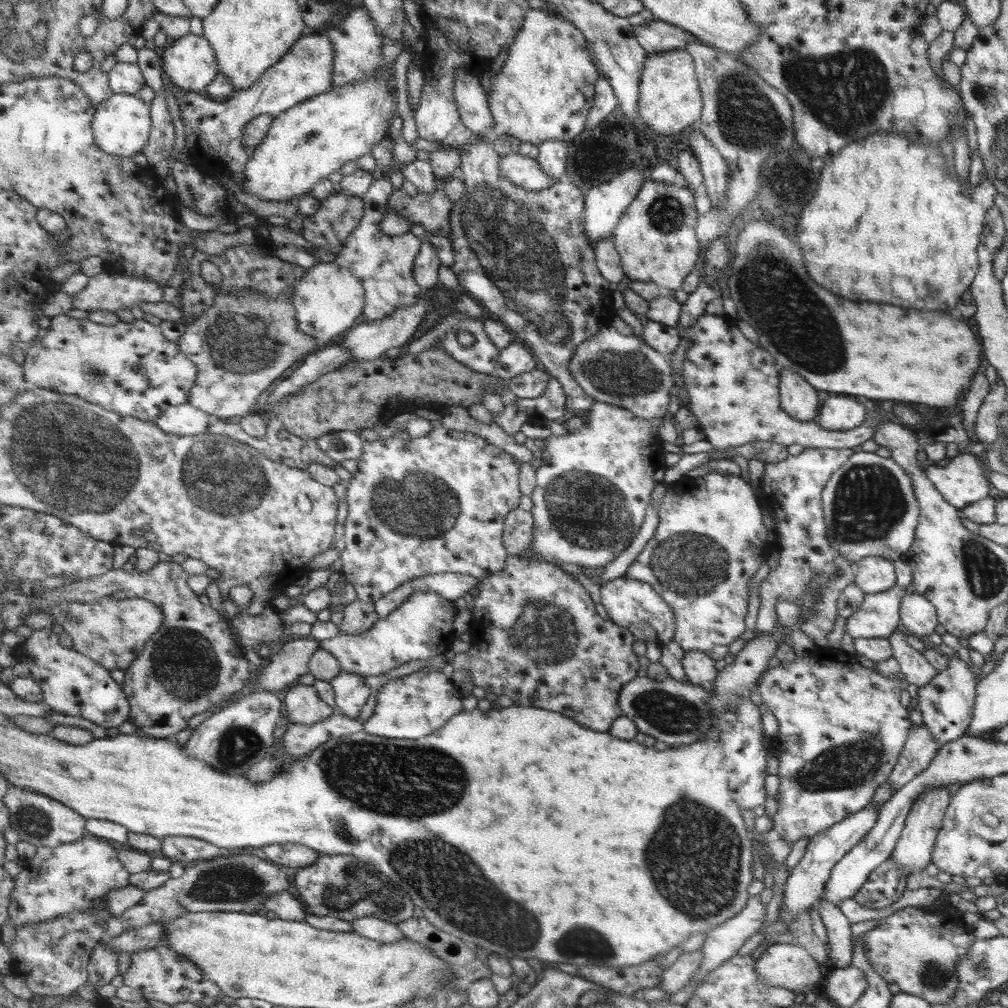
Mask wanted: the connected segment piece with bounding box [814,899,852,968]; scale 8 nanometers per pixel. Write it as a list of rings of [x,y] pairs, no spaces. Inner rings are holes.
[[[819,899],[814,904],[827,934],[828,956],[833,968],[847,968],[851,965],[850,922],[841,914],[837,906]]]

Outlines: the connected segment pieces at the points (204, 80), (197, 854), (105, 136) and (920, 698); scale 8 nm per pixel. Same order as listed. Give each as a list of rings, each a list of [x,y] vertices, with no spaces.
[[[193,33],[173,41],[162,54],[163,72],[182,91],[205,93],[220,74],[211,41]]]
[[[167,836],[162,838],[162,853],[182,865],[208,861],[219,856],[219,846],[193,838],[193,836]]]
[[[115,93],[96,108],[93,125],[95,138],[103,152],[120,157],[135,156],[143,152],[143,148],[149,143],[152,130],[151,110],[138,95]]]
[[[957,653],[949,655],[946,660],[946,668],[931,678],[923,688],[918,687],[917,705],[921,712],[922,724],[927,732],[933,736],[937,746],[943,746],[947,742],[957,740],[963,735],[969,721],[975,698],[976,676],[964,660],[959,659]]]

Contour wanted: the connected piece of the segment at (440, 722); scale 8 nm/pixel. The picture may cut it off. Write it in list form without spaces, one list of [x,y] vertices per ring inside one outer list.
[[[421,670],[393,678],[377,689],[377,708],[364,722],[365,731],[385,738],[419,740],[443,728],[463,709],[465,692],[458,689],[441,672]]]

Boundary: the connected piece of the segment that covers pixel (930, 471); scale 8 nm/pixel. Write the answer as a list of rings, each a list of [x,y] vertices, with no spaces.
[[[959,453],[943,467],[932,462],[924,473],[941,497],[957,510],[993,494],[984,476],[985,468],[971,453]]]

